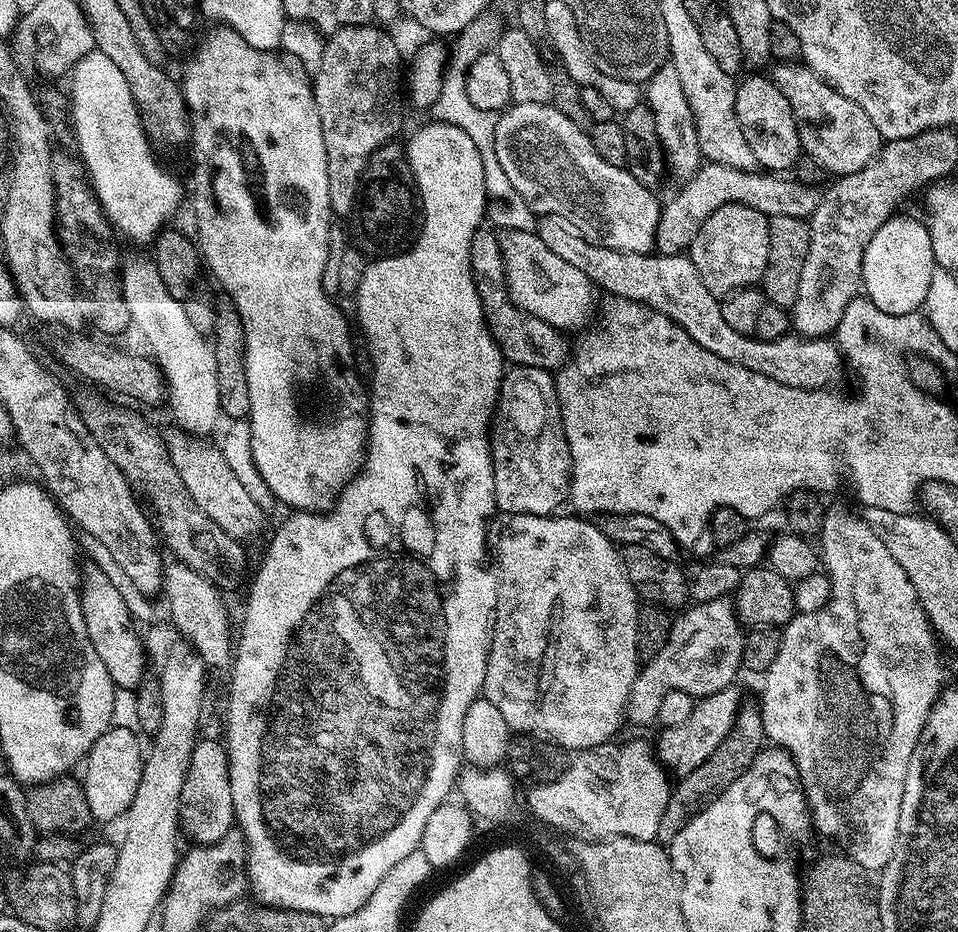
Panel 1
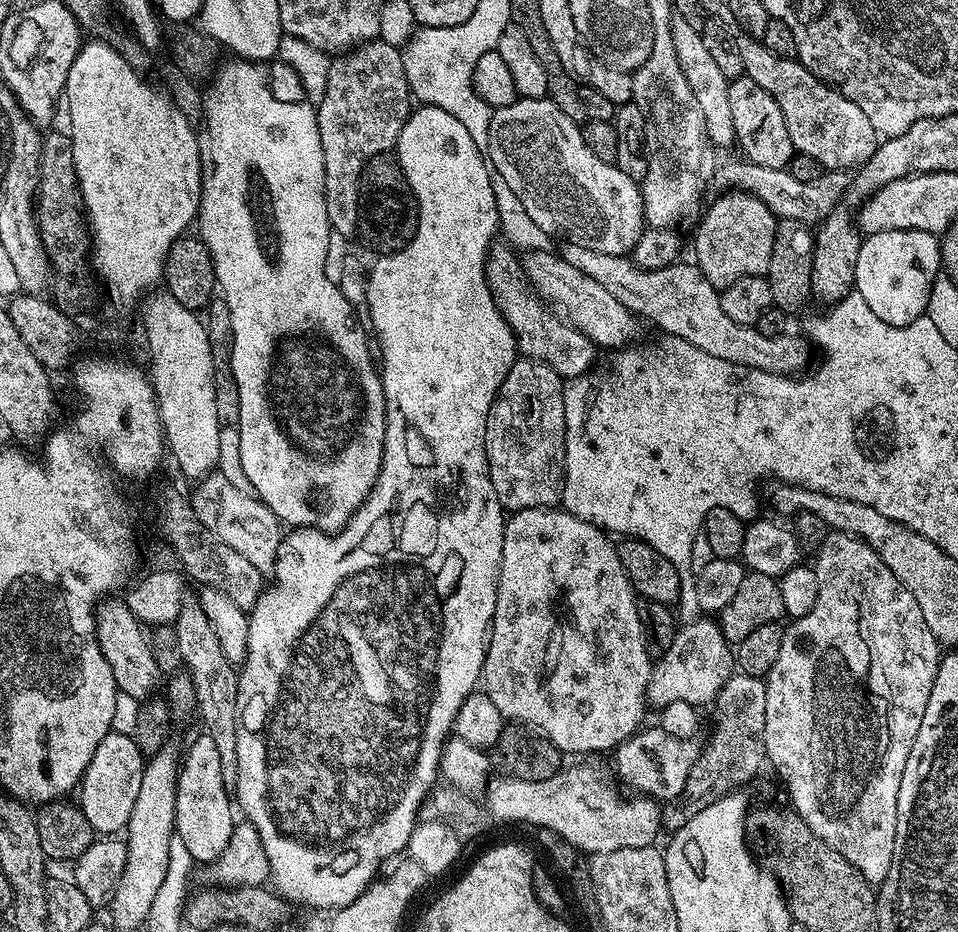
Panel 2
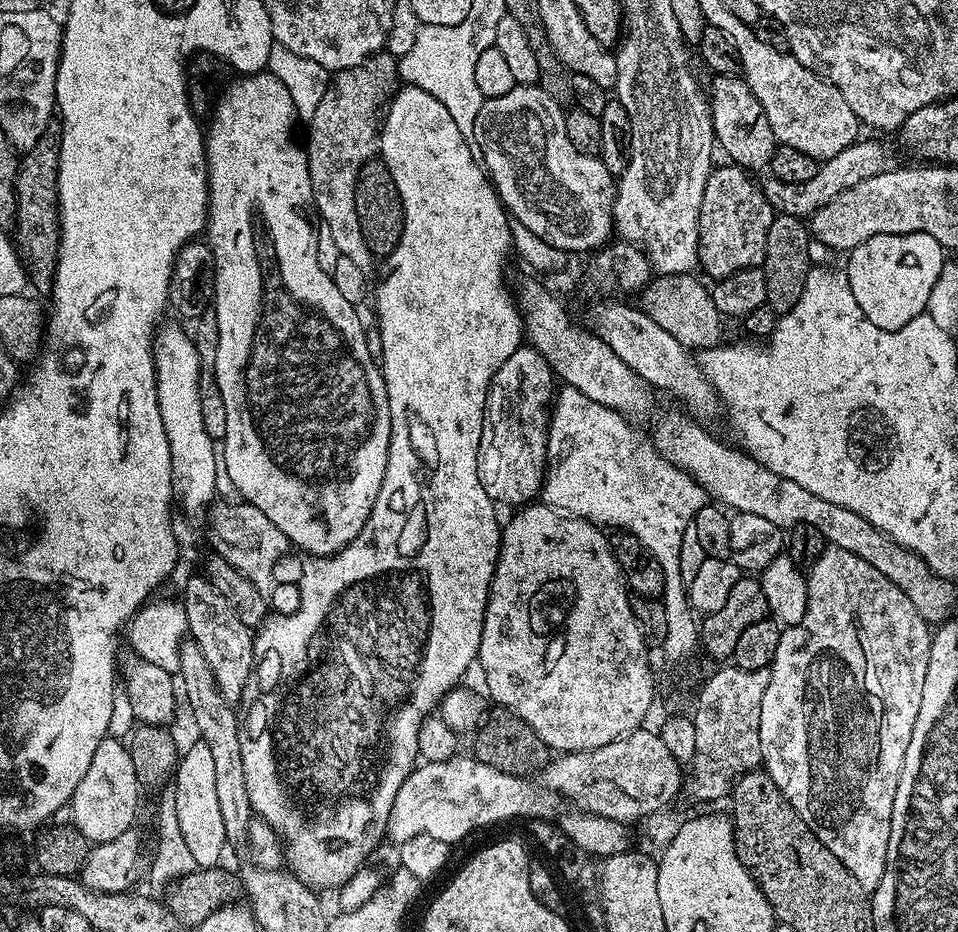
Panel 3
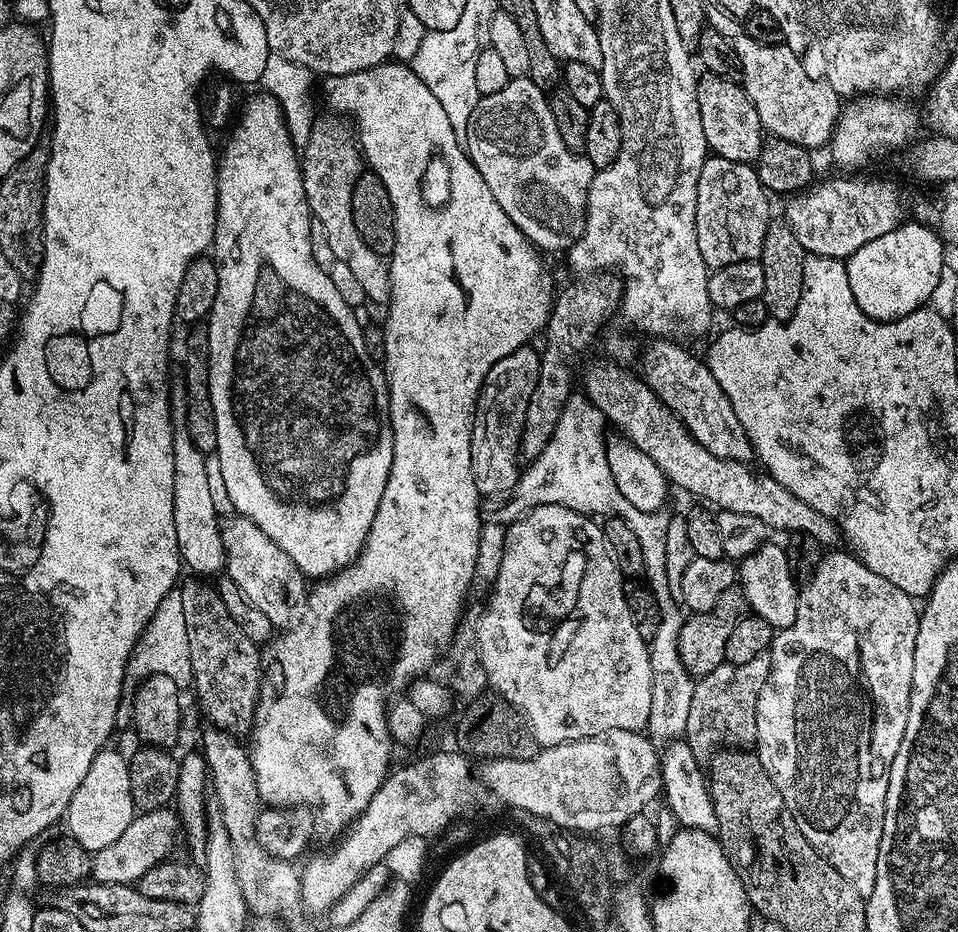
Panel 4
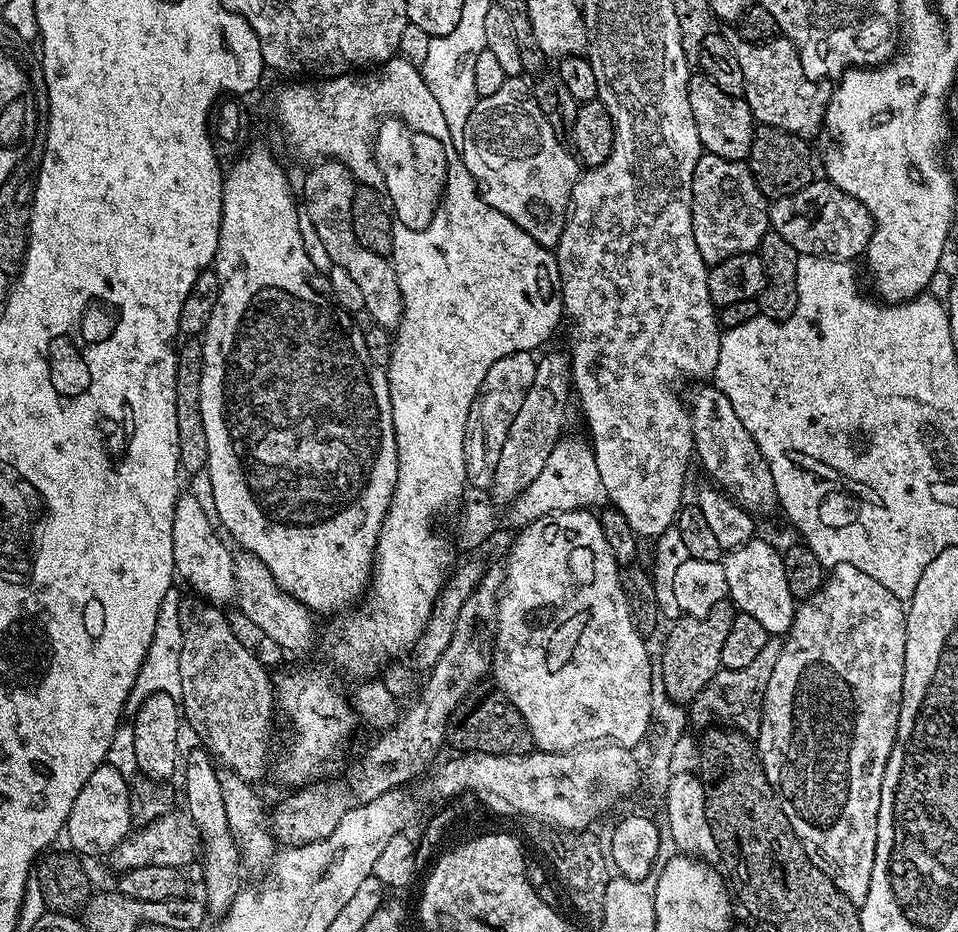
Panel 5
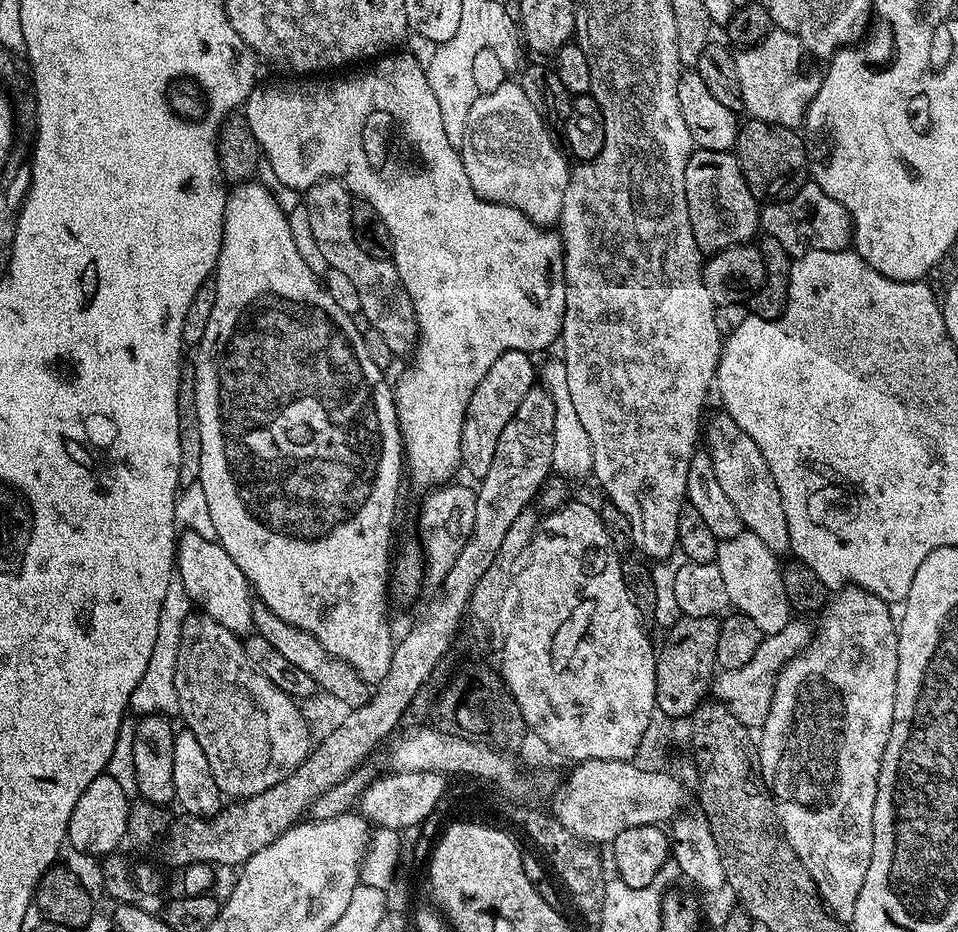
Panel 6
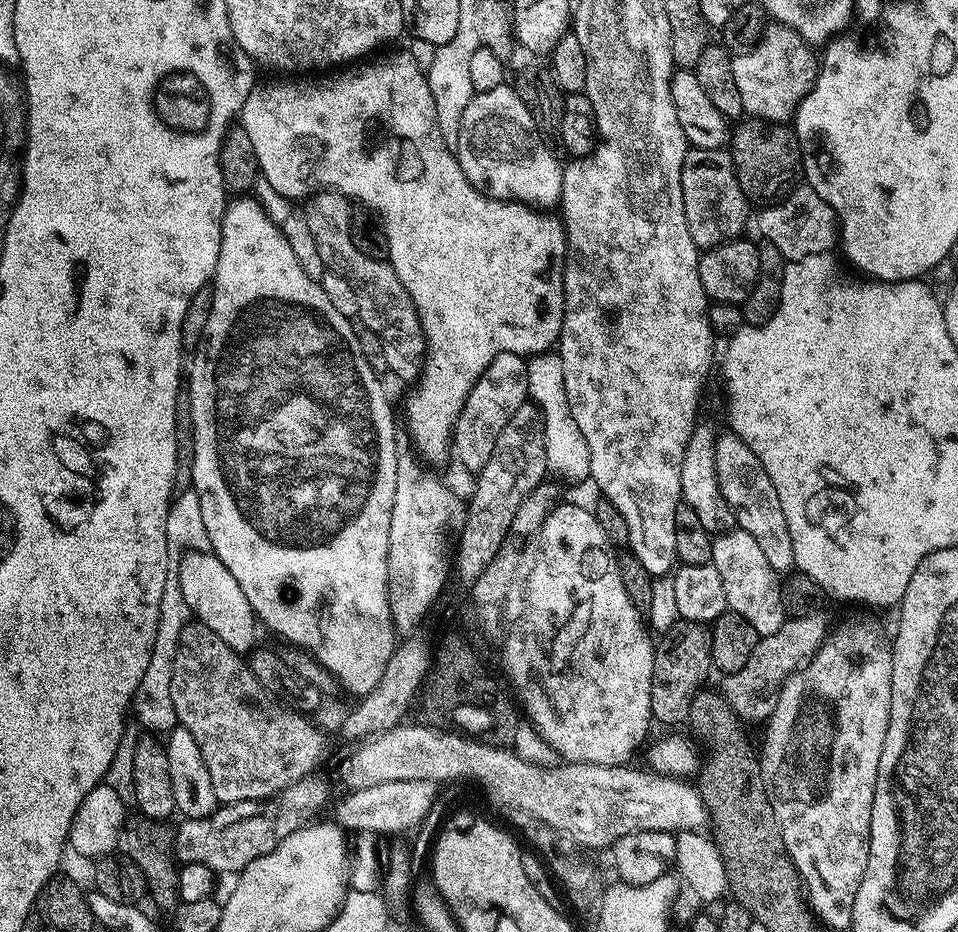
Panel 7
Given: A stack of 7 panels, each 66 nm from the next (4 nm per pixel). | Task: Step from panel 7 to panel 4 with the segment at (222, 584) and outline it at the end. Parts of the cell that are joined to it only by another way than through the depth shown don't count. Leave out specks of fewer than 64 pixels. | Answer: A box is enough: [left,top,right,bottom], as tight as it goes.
[174,434,226,578]

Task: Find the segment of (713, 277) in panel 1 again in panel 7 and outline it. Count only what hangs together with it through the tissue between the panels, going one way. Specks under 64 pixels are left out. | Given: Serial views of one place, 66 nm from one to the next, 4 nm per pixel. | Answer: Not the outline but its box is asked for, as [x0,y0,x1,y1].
[682,147,750,250]

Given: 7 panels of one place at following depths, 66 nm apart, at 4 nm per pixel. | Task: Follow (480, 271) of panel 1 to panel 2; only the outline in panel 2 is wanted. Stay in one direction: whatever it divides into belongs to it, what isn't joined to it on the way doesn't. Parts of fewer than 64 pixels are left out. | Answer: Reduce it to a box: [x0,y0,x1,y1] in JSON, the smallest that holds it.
[484,240,598,378]

